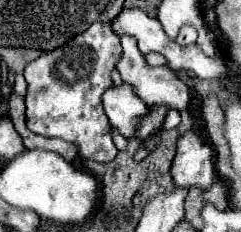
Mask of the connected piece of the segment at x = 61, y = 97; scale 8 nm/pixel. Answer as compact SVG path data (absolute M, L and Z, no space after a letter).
M94 22L88 30L78 34L76 38L72 38L72 42L28 62L28 66L24 70L24 78L28 82L28 94L26 94L26 124L28 124L28 128L36 134L46 136L46 138L60 138L64 142L76 144L78 158L82 158L82 160L110 162L118 150L112 142L108 118L102 110L102 92L108 86L112 86L110 70L116 66L118 56L120 56L120 40L112 32L112 26L104 24L104 22Z

